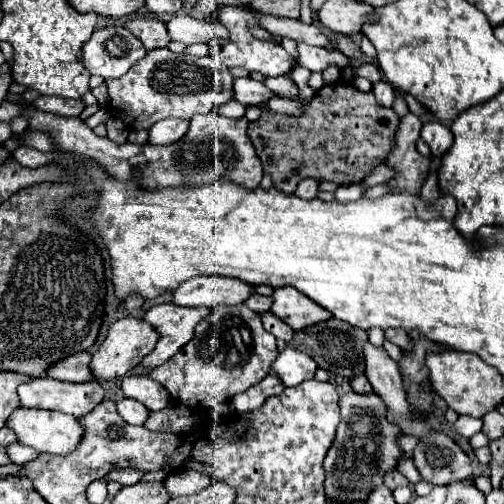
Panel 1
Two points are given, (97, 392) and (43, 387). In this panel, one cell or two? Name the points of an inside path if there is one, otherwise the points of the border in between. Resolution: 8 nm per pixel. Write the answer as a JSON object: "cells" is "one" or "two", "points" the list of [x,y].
{"cells":"one","points":[[89,387]]}

